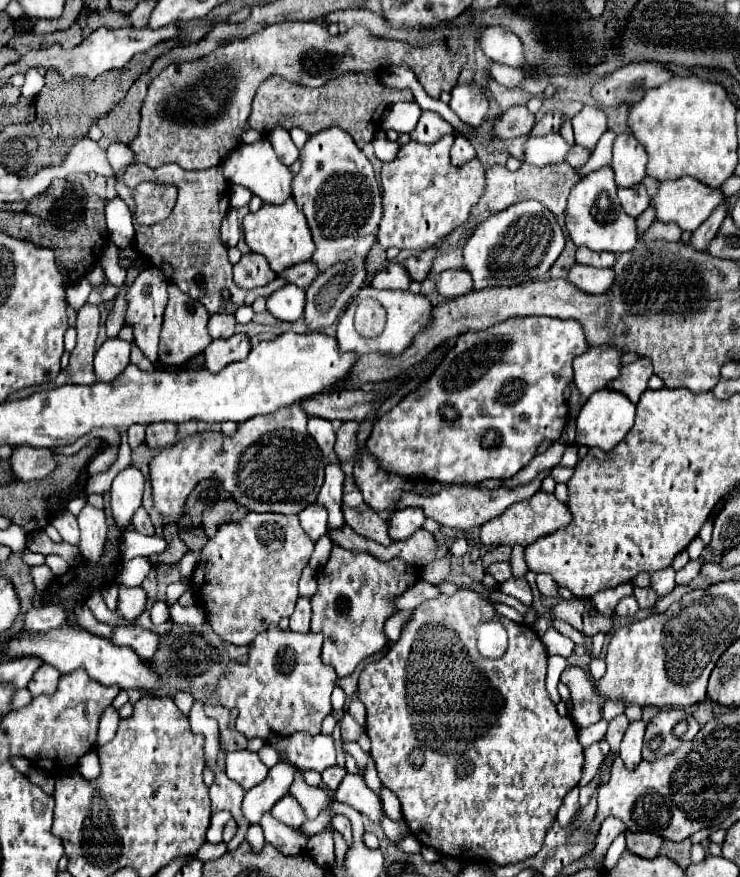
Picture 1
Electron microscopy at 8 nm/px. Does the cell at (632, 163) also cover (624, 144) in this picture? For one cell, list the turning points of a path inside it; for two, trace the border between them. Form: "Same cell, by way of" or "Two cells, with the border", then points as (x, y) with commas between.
Same cell, by way of (624, 153)

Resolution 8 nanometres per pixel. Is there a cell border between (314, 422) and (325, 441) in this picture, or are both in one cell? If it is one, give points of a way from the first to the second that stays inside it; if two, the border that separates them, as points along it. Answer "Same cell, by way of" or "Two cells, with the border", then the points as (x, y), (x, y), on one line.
Same cell, by way of (322, 431)

